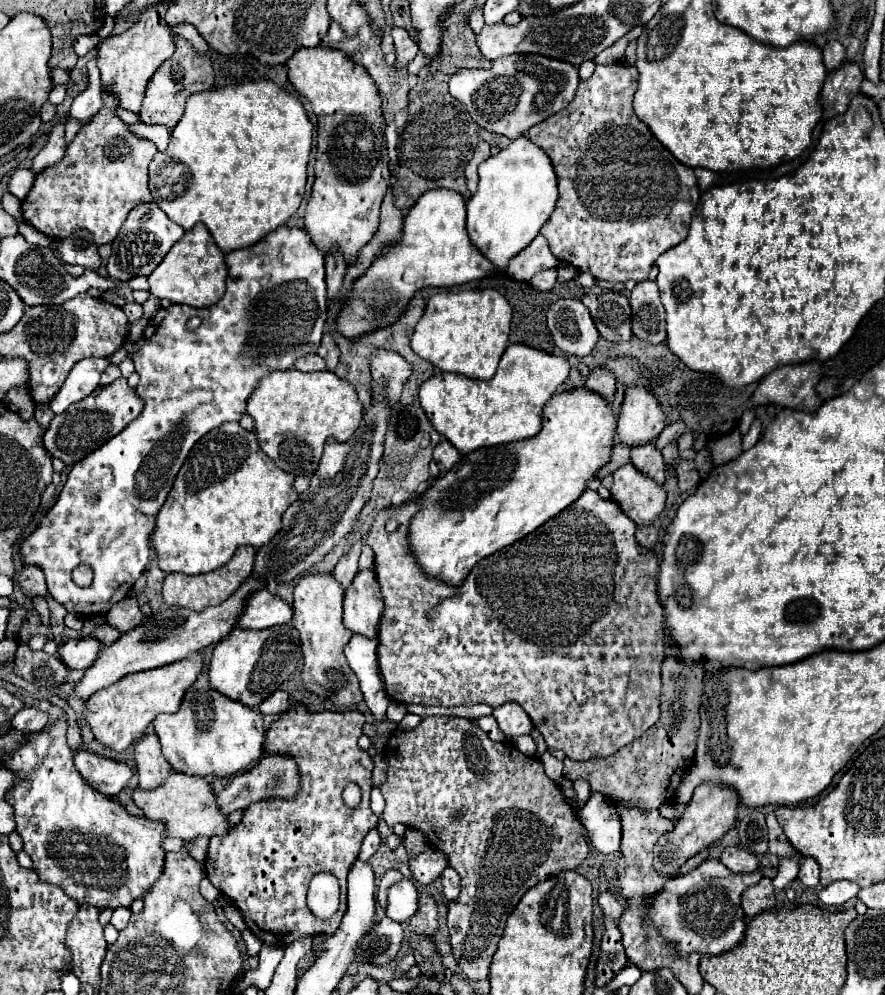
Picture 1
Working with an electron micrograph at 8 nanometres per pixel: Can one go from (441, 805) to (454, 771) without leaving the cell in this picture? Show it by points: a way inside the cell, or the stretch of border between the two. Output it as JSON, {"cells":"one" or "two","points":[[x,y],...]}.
{"cells":"one","points":[[450,793]]}

